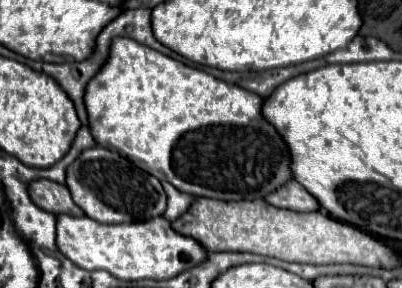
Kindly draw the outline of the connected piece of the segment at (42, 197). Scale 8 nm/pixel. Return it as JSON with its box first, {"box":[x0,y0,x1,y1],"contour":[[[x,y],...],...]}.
{"box":[28,180,84,216],"contour":[[[32,180],[32,184],[28,184],[28,194],[30,200],[50,212],[50,214],[70,214],[70,216],[84,216],[84,212],[72,202],[70,192],[64,184],[52,182],[52,180]]]}

